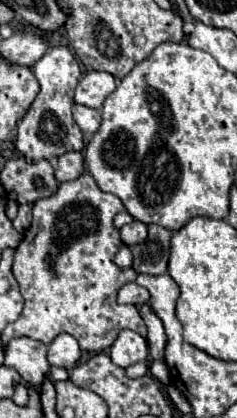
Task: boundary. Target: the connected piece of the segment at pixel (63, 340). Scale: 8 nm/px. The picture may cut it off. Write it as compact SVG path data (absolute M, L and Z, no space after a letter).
M59 334L51 344L47 352L47 360L51 366L61 366L61 368L73 368L75 362L81 358L81 348L77 340L71 334Z

